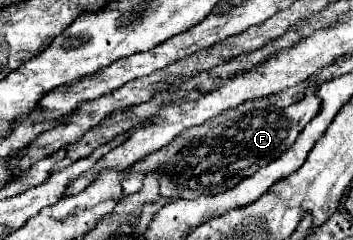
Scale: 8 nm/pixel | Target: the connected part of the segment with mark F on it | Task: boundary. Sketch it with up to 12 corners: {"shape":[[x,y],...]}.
{"shape":[[315,88],[253,110],[161,166],[165,198],[233,188],[285,152],[317,110]]}

